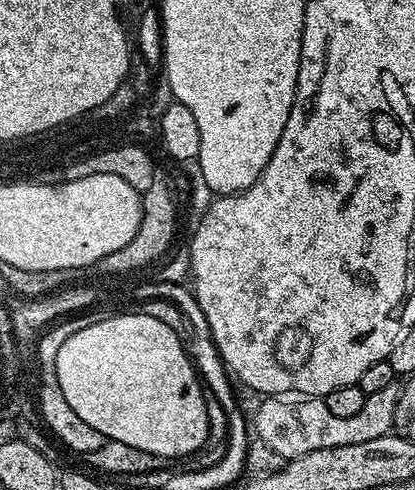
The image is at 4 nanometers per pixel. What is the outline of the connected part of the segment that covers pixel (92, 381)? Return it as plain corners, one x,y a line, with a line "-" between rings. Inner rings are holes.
117,318
102,323
101,326
93,326
91,332
77,334
77,339
74,342
69,342
69,347
65,350
61,350
61,366
57,369
57,375
59,376
59,386
65,386
65,394
69,394
67,404
71,404
75,414
81,414
81,418
93,422
93,426
97,426
97,432
105,430
105,434
113,434
113,438
125,438
125,442
133,442
133,446
142,446
143,452
182,454
192,446
197,446
197,443
206,437
205,409
199,405
197,389
191,384
189,366
183,364
179,335
163,320
155,320
155,318

